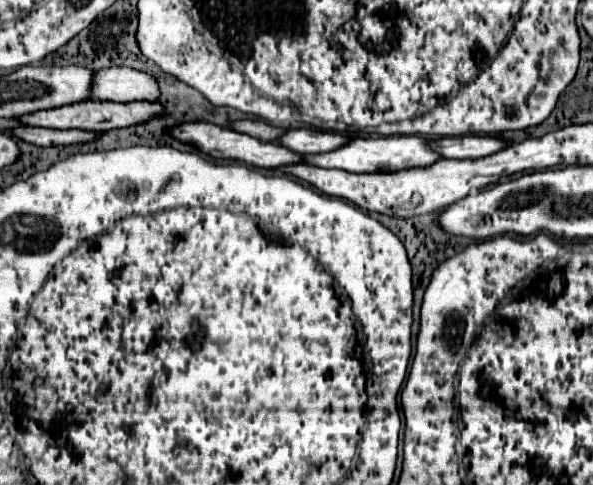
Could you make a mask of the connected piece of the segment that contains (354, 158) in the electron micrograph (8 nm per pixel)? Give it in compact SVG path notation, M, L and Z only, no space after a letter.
M382 136L382 138L350 138L344 146L324 152L324 154L302 154L304 162L312 166L324 166L324 168L340 168L348 172L394 172L402 168L414 168L414 166L428 166L440 156L432 152L426 146L424 138L418 136Z

